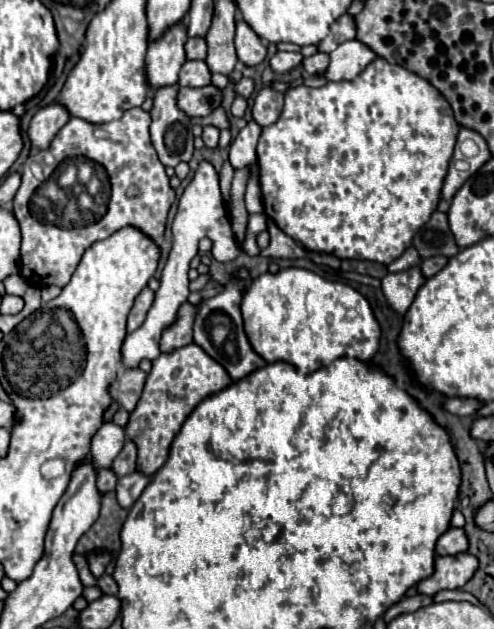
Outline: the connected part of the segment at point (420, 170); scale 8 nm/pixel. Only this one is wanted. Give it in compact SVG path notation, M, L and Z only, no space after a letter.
M376 57L354 81L338 81L338 83L328 81L324 87L318 87L318 89L312 89L306 85L294 87L286 91L286 103L284 103L280 119L264 127L260 141L258 141L258 167L260 167L264 213L288 237L292 237L296 243L300 243L308 251L322 251L322 253L336 255L340 259L364 259L364 261L378 261L378 263L390 265L412 245L414 233L436 211L440 193L442 193L442 185L444 185L444 177L448 173L448 163L454 153L458 131L460 131L460 125L454 119L450 103L442 97L442 93L428 79L400 65L392 65L382 57Z

